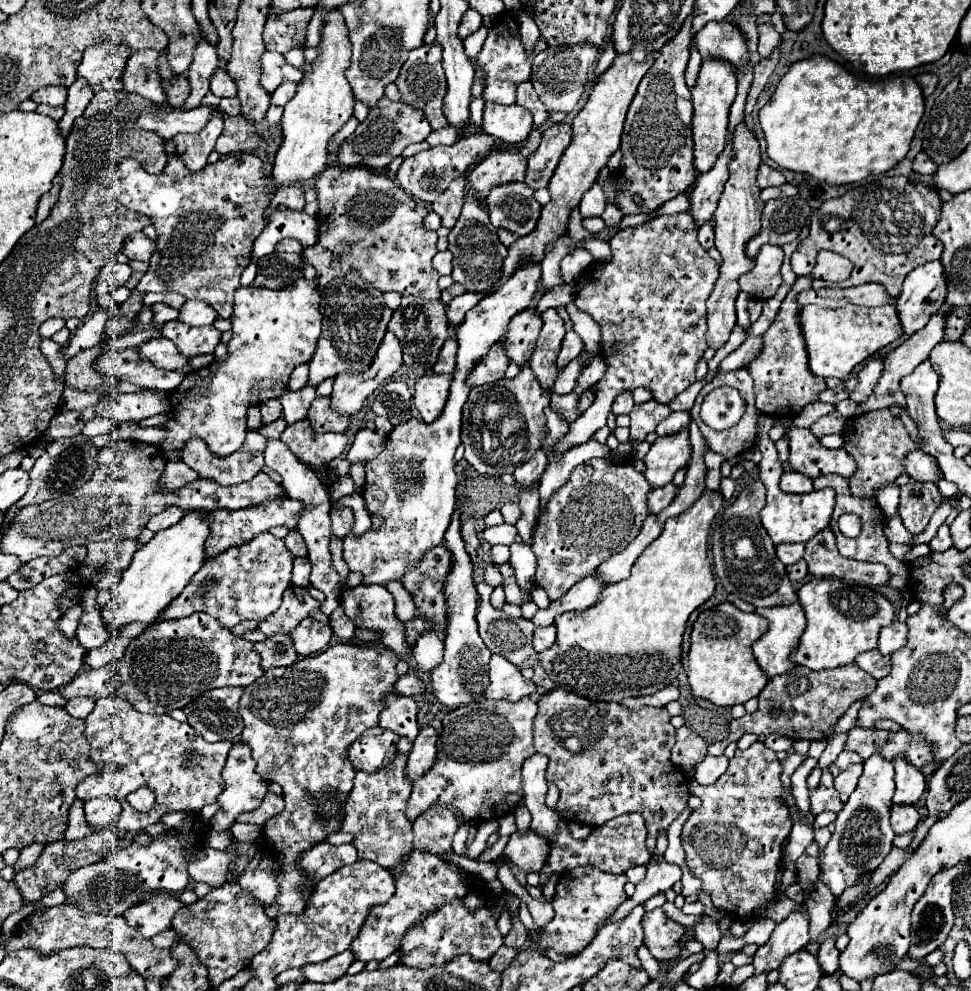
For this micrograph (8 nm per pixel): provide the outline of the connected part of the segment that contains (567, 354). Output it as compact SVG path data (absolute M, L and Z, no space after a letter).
M568 331L566 337L564 337L564 341L562 341L562 349L560 349L560 353L558 353L558 361L556 361L558 369L562 371L564 365L568 365L572 359L576 359L582 349L584 349L582 339L580 339L574 331Z

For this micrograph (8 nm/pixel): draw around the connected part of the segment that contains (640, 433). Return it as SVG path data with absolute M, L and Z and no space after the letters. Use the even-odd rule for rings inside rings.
M646 401L642 405L634 405L630 411L630 440L644 441L646 435L655 431L656 425L668 417L672 411L668 405Z

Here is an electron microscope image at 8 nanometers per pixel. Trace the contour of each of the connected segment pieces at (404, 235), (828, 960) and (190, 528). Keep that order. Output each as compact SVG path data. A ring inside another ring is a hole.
M326 167L316 179L318 193L318 243L312 247L304 247L304 259L318 271L318 283L324 287L334 277L346 275L350 269L356 269L364 279L376 285L378 291L398 291L402 295L412 293L424 299L440 299L438 289L438 271L432 265L432 257L438 253L436 231L428 231L422 221L428 215L428 207L422 201L410 197L404 189L400 189L392 179L382 173L374 173L362 167ZM370 191L378 191L378 197L372 199Z
M826 939L822 945L820 945L820 953L818 953L818 963L822 967L824 973L836 973L838 971L838 957L840 957L840 951L836 949L836 941L834 939Z
M186 513L182 521L170 529L158 531L148 543L144 543L132 557L130 567L122 573L122 581L116 589L112 601L102 609L104 621L112 635L118 635L118 629L130 621L152 623L160 611L184 589L192 575L204 563L204 541L210 533L210 513Z

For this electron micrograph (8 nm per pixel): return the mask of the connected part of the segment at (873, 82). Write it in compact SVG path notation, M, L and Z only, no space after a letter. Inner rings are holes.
M808 57L808 59L802 59L802 61L796 61L790 65L788 73L780 79L772 99L760 109L760 125L764 129L764 137L766 137L766 143L768 143L768 157L778 163L782 169L790 169L790 171L796 171L796 173L806 173L806 175L812 175L816 177L818 181L824 181L824 183L830 183L830 185L846 185L846 183L856 183L856 181L862 181L866 179L868 175L880 175L880 173L886 173L888 169L892 169L898 161L902 161L910 149L910 141L914 137L914 131L922 119L922 113L924 113L924 99L922 99L922 89L920 85L912 79L912 77L892 77L892 79L856 79L852 73L848 73L842 65L826 59L826 57Z

